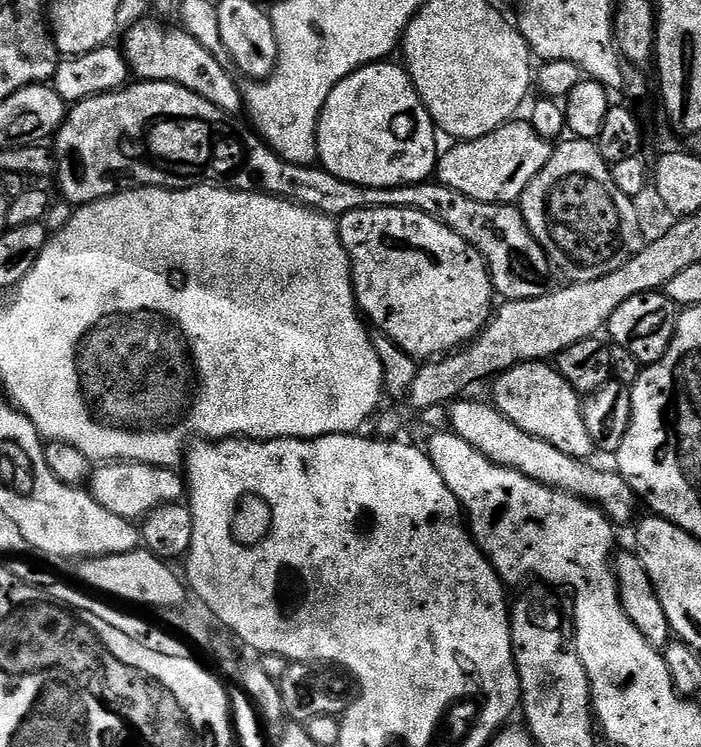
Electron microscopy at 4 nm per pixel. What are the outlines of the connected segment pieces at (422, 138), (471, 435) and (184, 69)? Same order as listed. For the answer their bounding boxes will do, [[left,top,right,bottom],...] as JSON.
[[316,62,438,188],[447,398,638,526],[122,18,242,114]]

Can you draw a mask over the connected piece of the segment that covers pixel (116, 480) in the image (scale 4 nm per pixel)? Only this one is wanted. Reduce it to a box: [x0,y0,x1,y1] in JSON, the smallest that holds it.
[90,460,186,522]

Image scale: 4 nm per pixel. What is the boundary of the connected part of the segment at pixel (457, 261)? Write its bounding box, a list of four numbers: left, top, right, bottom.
[339,208,494,362]

